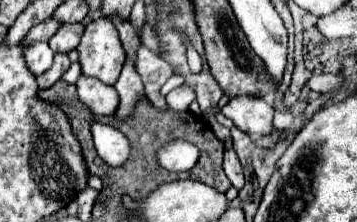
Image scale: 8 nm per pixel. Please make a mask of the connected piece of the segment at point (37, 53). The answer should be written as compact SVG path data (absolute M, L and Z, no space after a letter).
M33 41L25 49L25 59L27 59L27 67L33 71L33 75L41 75L43 71L47 71L47 67L51 67L53 51L47 41Z

